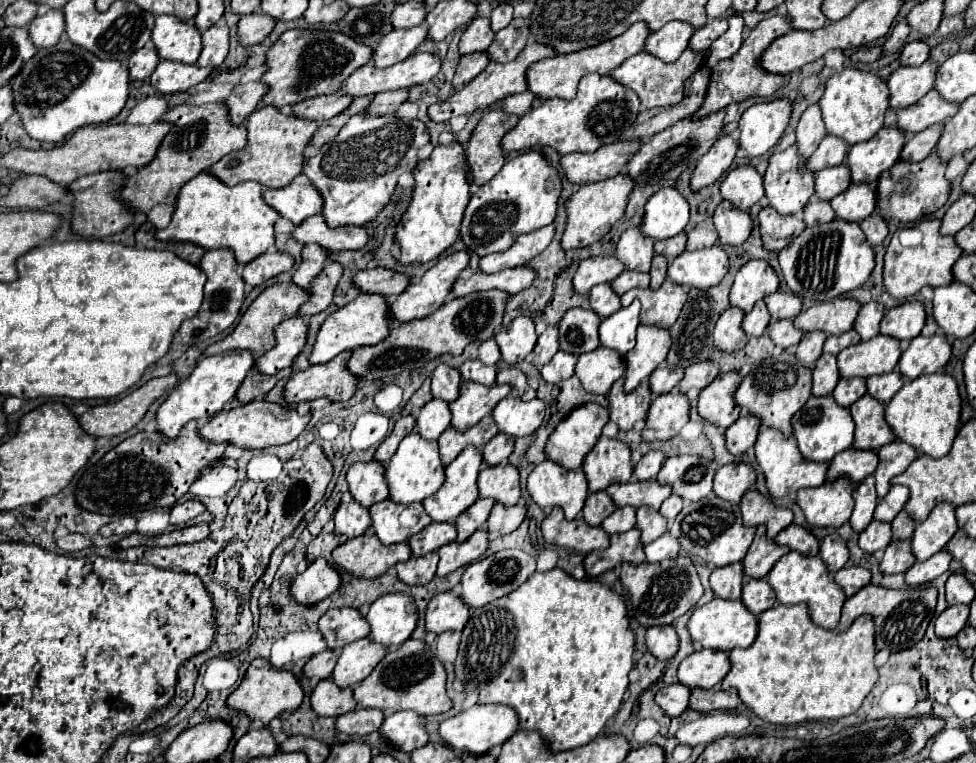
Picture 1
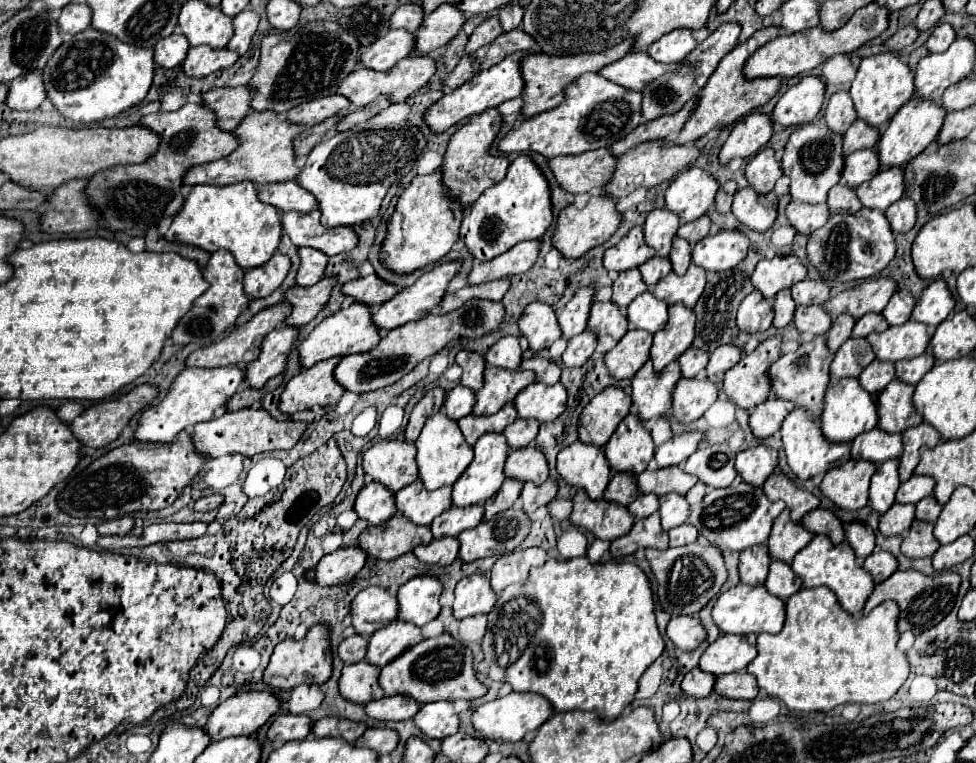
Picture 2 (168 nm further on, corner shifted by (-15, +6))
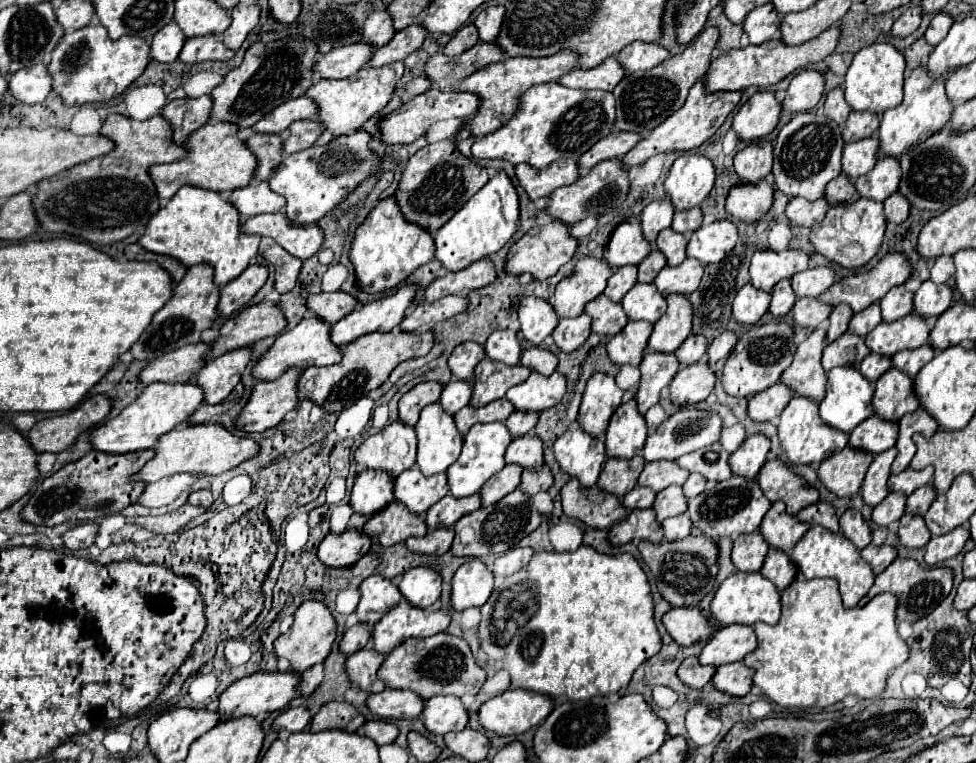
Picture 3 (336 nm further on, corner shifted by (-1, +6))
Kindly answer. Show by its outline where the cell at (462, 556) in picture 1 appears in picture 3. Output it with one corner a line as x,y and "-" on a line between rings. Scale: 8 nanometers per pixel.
515,489
507,497
503,497
497,505
481,507
477,511
461,517
455,523
455,541
451,545
451,551
457,557
465,557
465,555
481,557
481,555
489,555
489,553
501,555
513,547
517,547
523,537
527,537
541,525
541,521
543,521
543,515
537,511
531,497
527,497
521,489

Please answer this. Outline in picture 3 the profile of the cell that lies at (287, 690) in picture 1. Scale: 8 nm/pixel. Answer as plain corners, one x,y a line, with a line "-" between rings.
305,601
305,605
301,605
295,611
293,627
275,641
275,653
277,653
277,657
291,659
291,669
295,673
303,673
305,669
313,667
315,663
325,661
325,657
329,655
329,651
333,647
335,637
337,637
337,623
333,619
329,607
323,601

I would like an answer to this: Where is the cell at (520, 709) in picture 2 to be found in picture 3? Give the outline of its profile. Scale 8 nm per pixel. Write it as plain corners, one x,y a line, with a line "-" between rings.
507,689
481,705
479,721
487,731
497,735
519,735
541,725
553,707
555,701
541,693

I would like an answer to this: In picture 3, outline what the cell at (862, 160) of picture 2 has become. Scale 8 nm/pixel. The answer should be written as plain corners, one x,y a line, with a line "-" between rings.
867,137
845,145
843,149
843,173
857,179
873,169
879,159
879,137

